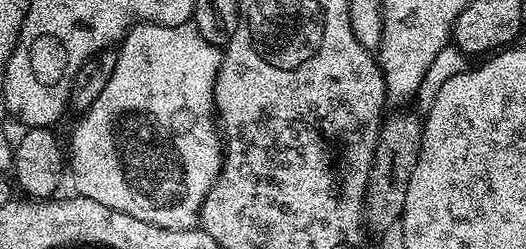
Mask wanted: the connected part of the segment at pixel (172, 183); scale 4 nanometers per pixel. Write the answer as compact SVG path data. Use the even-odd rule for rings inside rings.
M192 22L174 27L136 23L120 44L111 81L107 81L103 93L78 118L81 120L73 127L69 147L67 143L68 154L69 151L73 154L76 194L168 231L196 228L203 201L221 172L223 140L215 122L213 86L222 54L222 48L204 39Z

